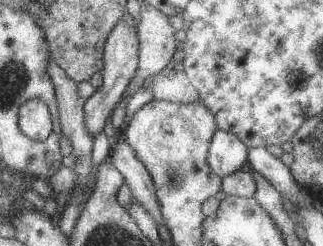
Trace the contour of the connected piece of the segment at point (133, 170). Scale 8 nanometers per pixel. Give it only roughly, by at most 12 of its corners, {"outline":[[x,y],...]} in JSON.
{"outline":[[122,135],[111,151],[133,197],[166,224],[153,174]]}

